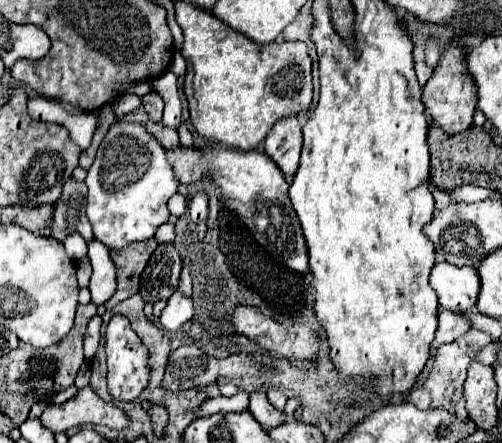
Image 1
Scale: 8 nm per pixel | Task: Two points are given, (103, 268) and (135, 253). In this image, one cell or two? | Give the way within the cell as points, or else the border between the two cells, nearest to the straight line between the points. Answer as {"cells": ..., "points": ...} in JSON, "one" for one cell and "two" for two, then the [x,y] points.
{"cells":"two","points":[[106,305],[107,301],[109,301],[109,299],[115,294],[115,291],[117,290],[116,267],[113,263],[113,260],[111,259],[110,250]]}

